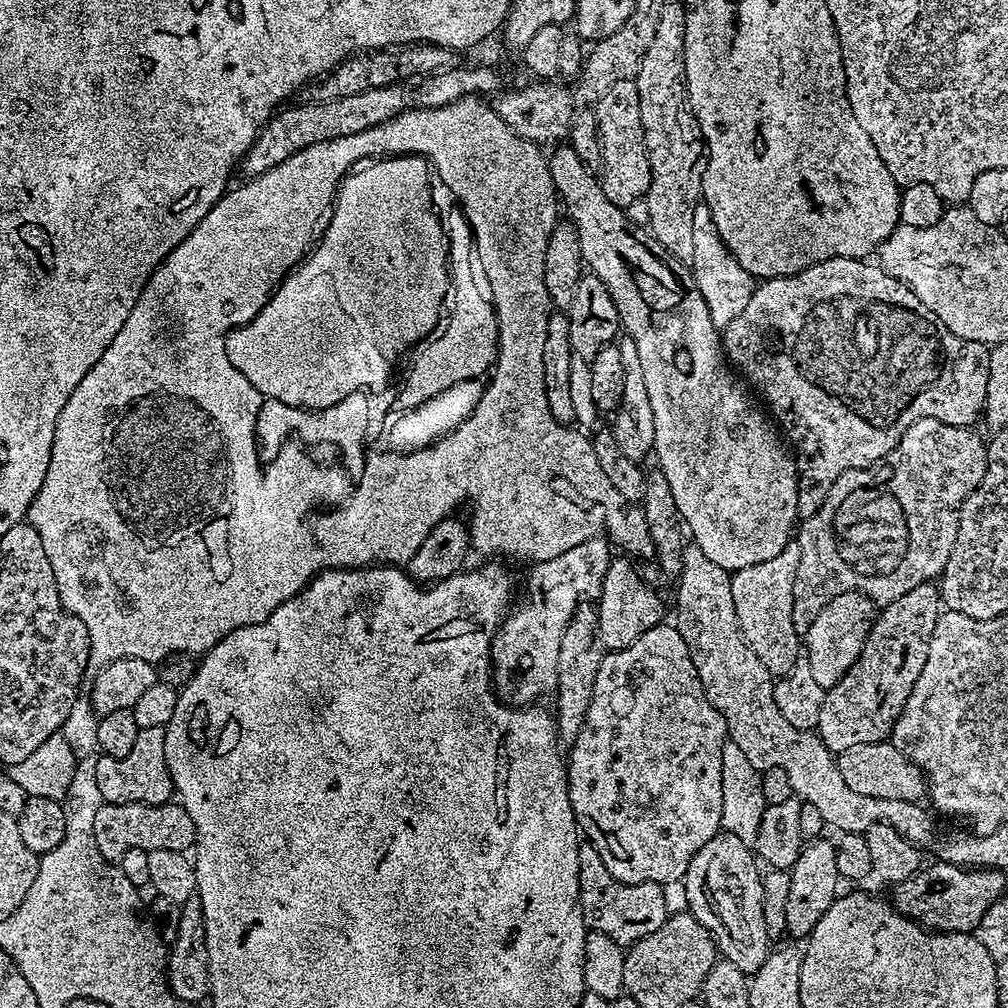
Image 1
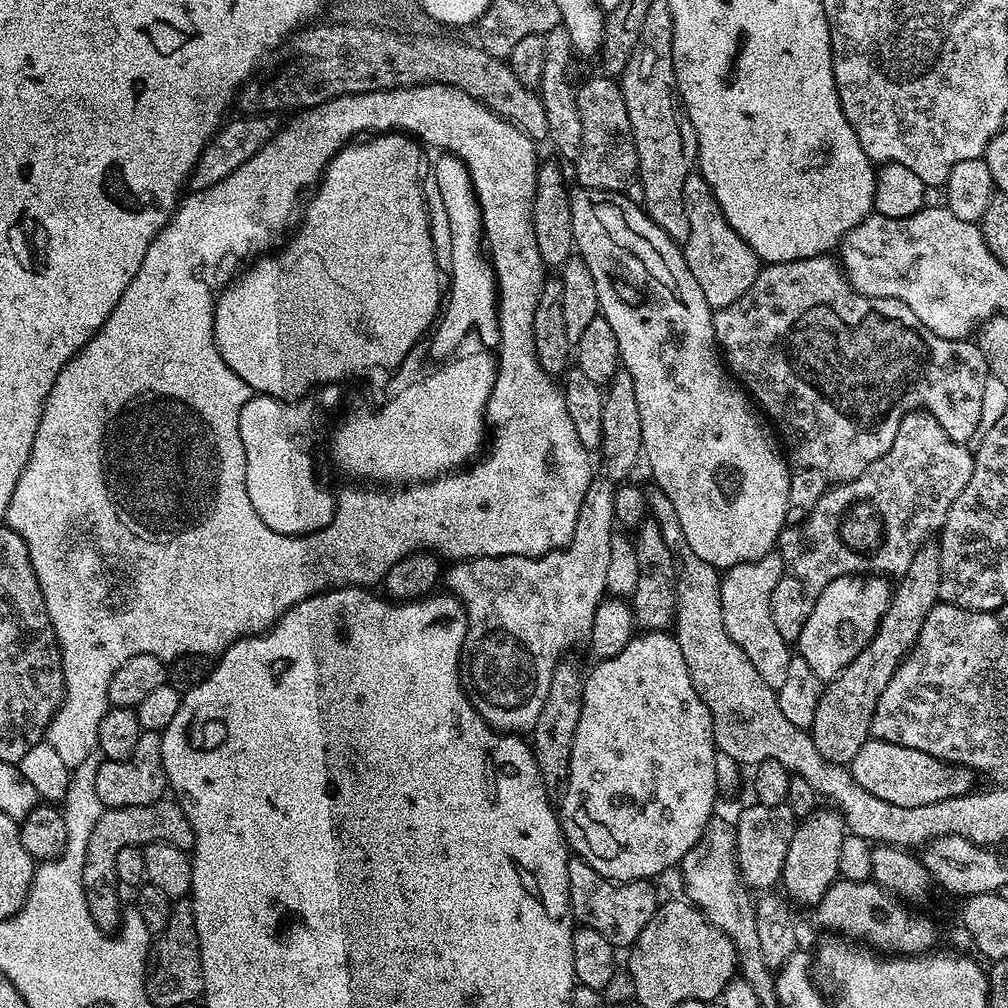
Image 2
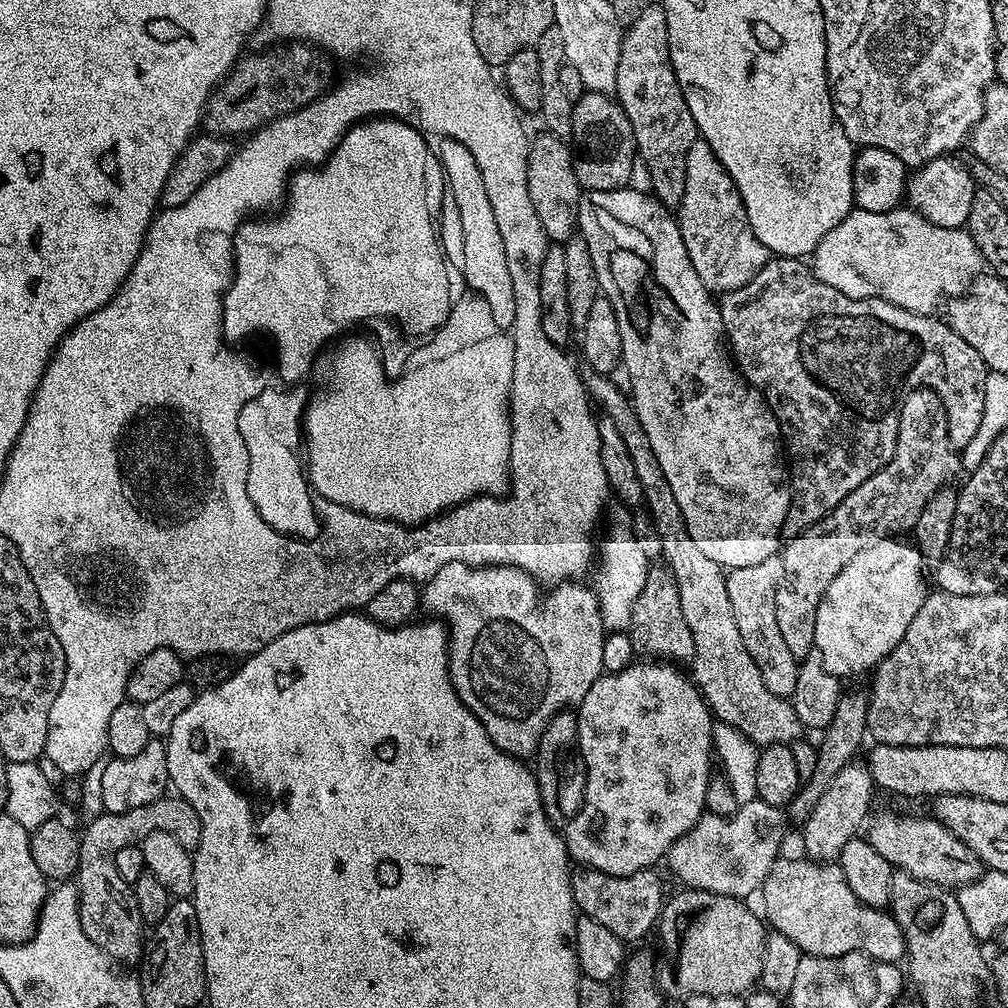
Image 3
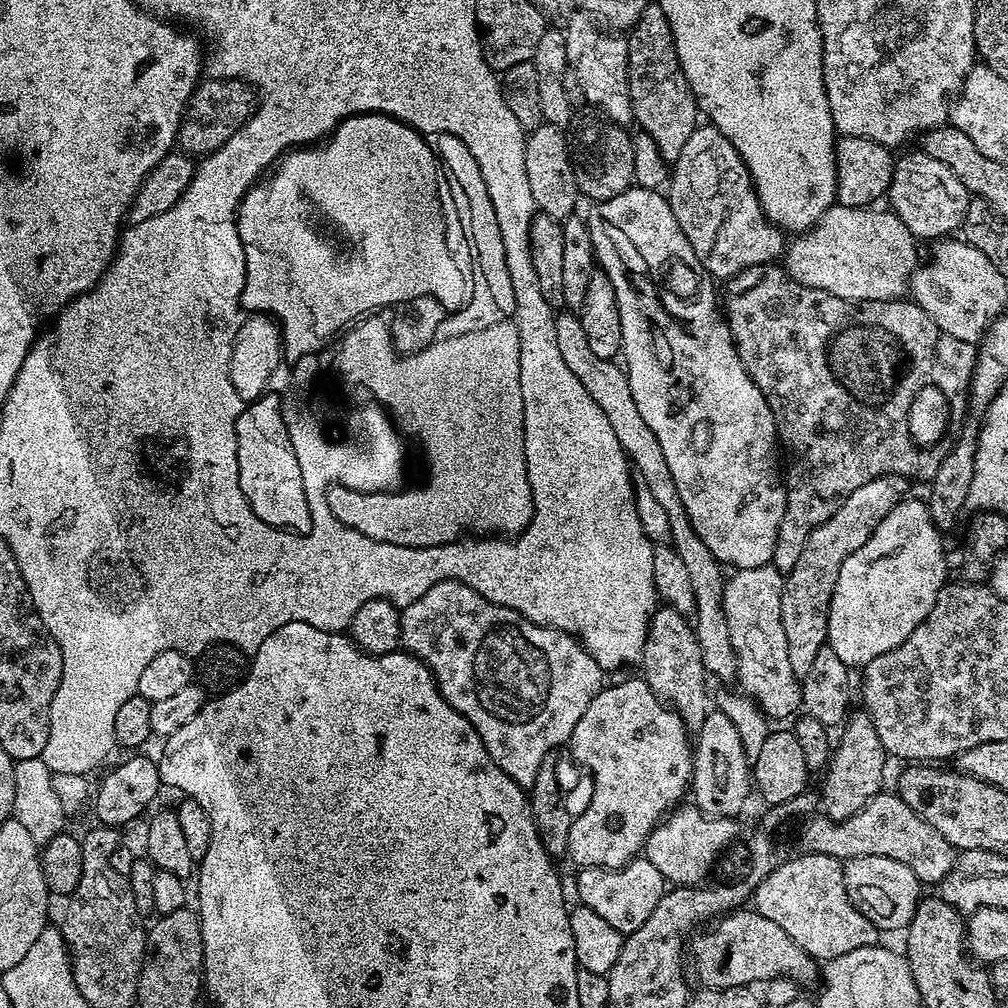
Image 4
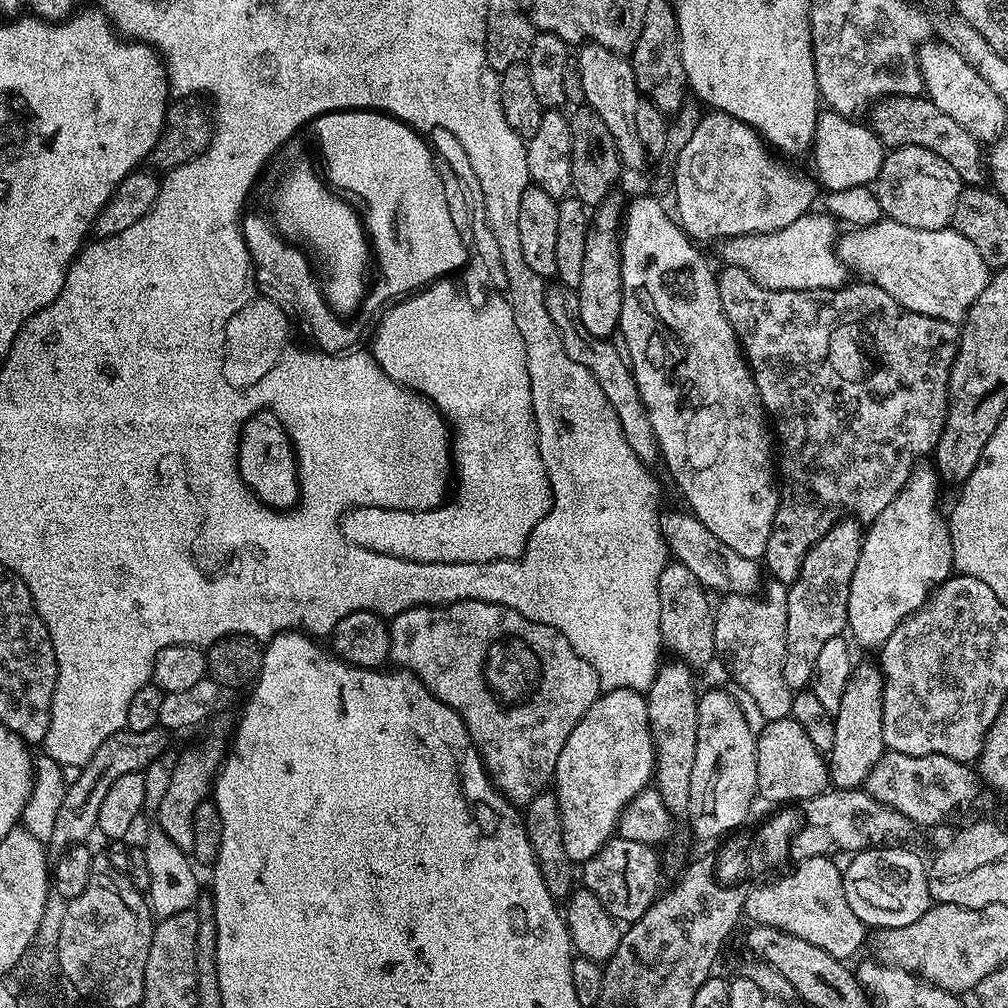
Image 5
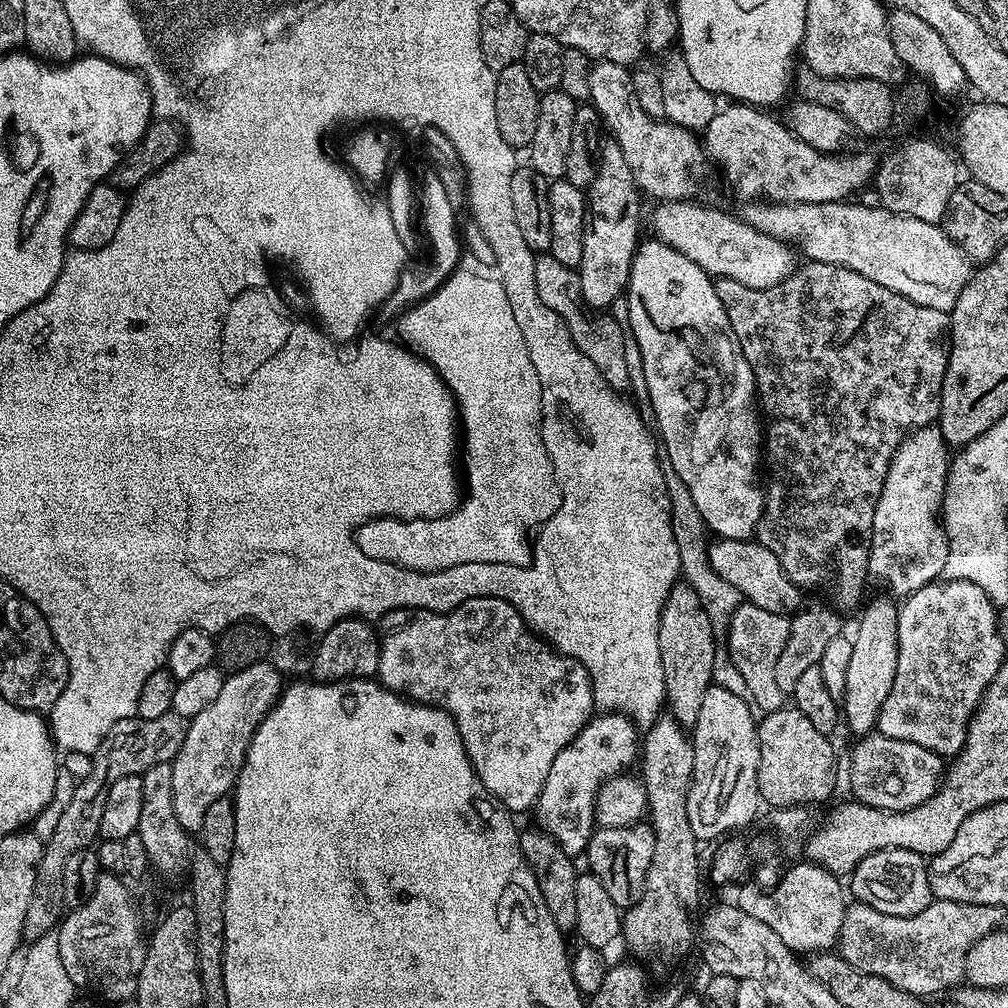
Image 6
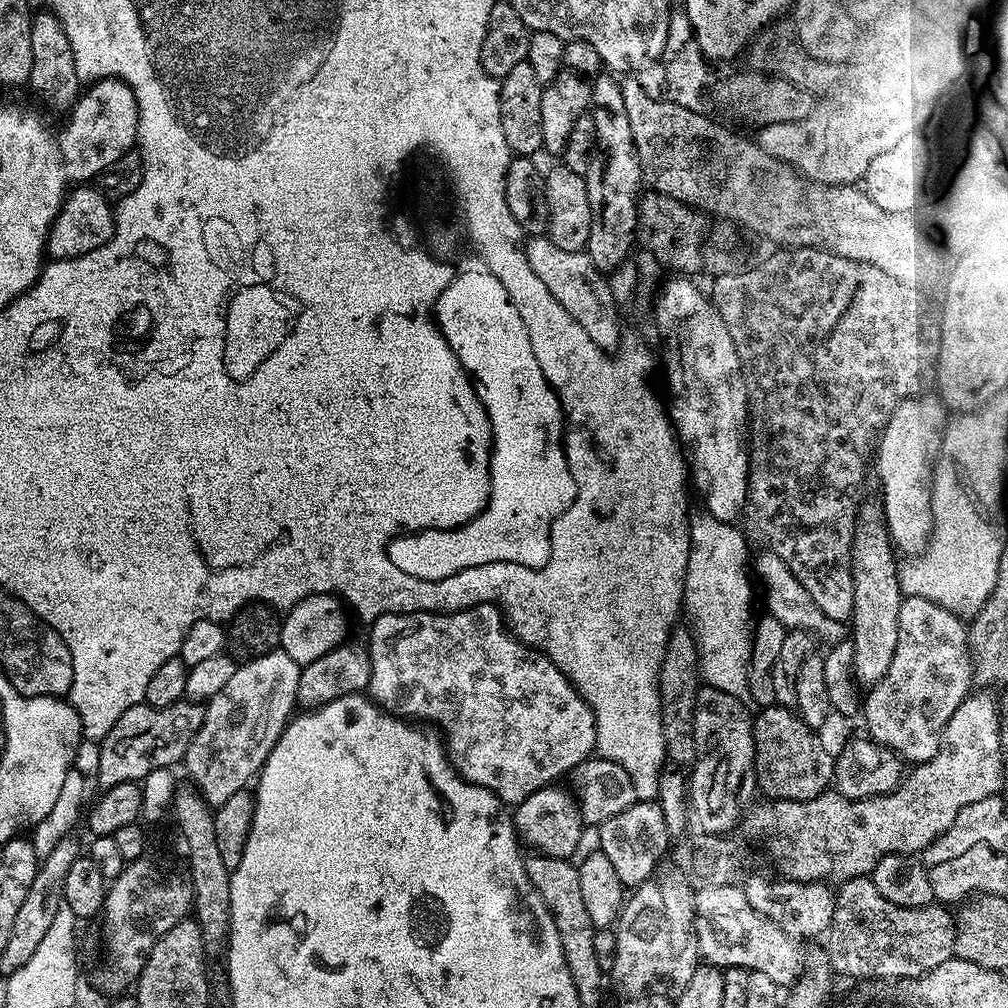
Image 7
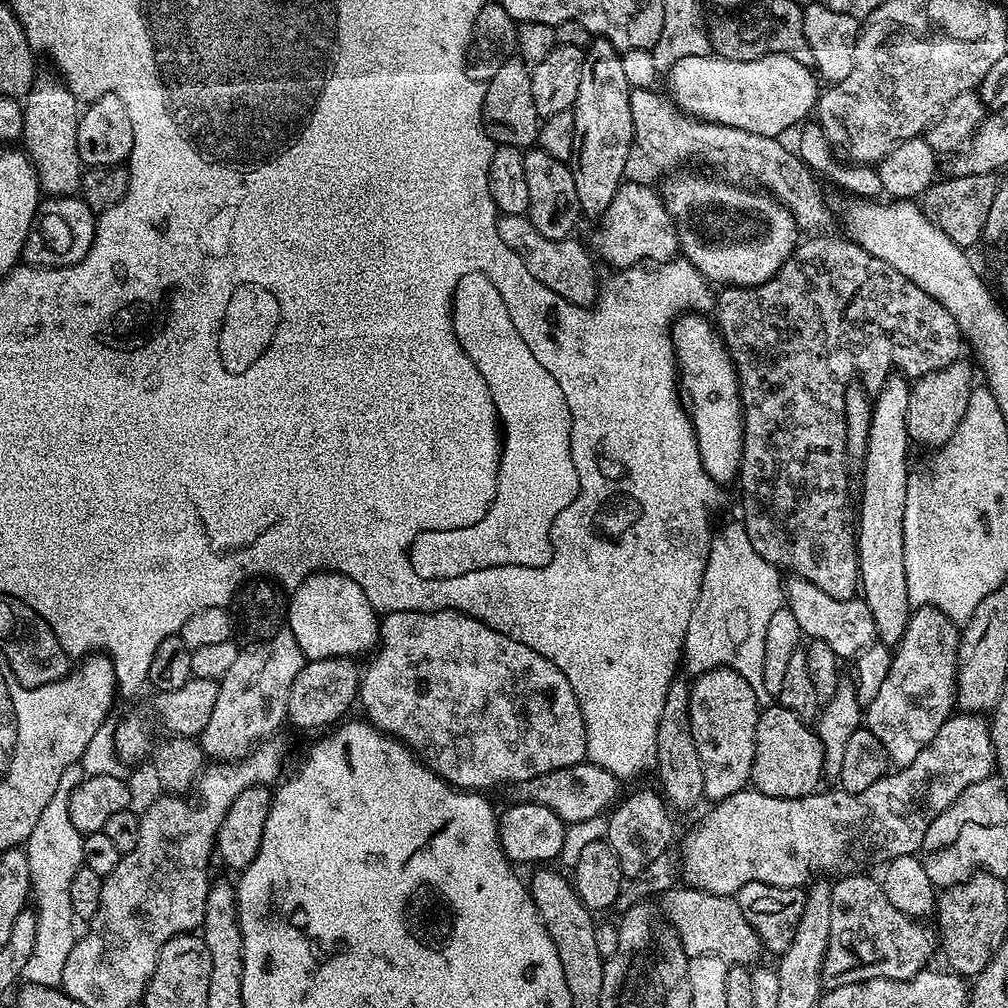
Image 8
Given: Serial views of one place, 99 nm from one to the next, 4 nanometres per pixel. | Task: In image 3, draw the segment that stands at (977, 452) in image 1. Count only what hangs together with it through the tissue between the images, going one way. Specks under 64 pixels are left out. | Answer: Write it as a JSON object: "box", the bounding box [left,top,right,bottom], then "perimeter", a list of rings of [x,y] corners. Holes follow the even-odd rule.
{"box":[776,388,958,662],"perimeter":[[[919,388],[914,390],[907,398],[902,406],[902,414],[900,415],[900,425],[898,426],[898,442],[894,450],[894,458],[882,470],[878,470],[870,478],[866,478],[866,482],[862,482],[862,486],[858,486],[858,490],[850,493],[838,507],[829,512],[827,516],[823,516],[814,526],[810,526],[801,536],[791,537],[783,545],[782,548],[782,582],[778,586],[778,594],[776,595],[776,613],[778,614],[778,631],[782,634],[782,639],[786,641],[786,646],[790,650],[790,654],[794,654],[797,662],[806,659],[806,657],[814,651],[814,618],[818,614],[818,606],[822,602],[822,598],[826,594],[826,589],[830,587],[830,582],[834,582],[834,578],[838,578],[838,570],[842,570],[842,566],[846,566],[846,562],[850,562],[850,558],[854,558],[854,554],[858,554],[862,550],[866,550],[868,546],[875,543],[876,540],[885,539],[889,534],[904,534],[918,522],[918,518],[922,514],[922,510],[926,510],[926,504],[934,498],[934,494],[940,491],[949,483],[948,480],[952,476],[952,471],[956,468],[956,460],[958,464],[958,456],[954,451],[950,438],[948,437],[948,406],[933,388]]]}

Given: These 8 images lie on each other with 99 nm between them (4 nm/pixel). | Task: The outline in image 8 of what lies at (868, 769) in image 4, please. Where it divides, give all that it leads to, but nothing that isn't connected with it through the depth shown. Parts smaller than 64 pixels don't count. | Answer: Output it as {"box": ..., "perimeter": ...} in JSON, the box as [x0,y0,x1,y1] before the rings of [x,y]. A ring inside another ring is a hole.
{"box":[854,375,910,646],"perimeter":[[[889,375],[886,383],[875,393],[871,401],[872,417],[868,431],[868,445],[862,457],[864,469],[860,472],[860,496],[858,492],[858,515],[854,520],[856,529],[856,561],[860,567],[859,591],[870,606],[870,615],[874,618],[874,626],[879,643],[895,646],[904,637],[908,628],[910,605],[906,590],[906,560],[904,558],[904,515],[906,514],[906,490],[908,489],[908,427],[906,426],[906,410],[910,410],[910,384],[903,375]]]}

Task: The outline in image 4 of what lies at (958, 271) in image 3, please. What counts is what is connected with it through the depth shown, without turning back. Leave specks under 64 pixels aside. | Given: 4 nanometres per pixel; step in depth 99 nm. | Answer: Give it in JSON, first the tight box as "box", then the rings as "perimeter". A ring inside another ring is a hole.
{"box":[782,204,918,302],"perimeter":[[[833,204],[826,214],[806,232],[801,232],[796,240],[787,245],[782,264],[788,273],[789,280],[797,280],[807,288],[826,290],[843,300],[859,302],[862,300],[898,300],[909,291],[913,272],[918,267],[916,247],[918,241],[906,230],[896,213],[891,210],[879,212],[879,207],[869,206],[855,208]]]}

